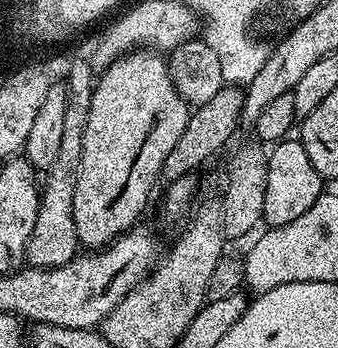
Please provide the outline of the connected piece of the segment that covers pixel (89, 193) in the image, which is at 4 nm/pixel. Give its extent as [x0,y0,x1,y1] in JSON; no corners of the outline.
[73,52,189,251]

